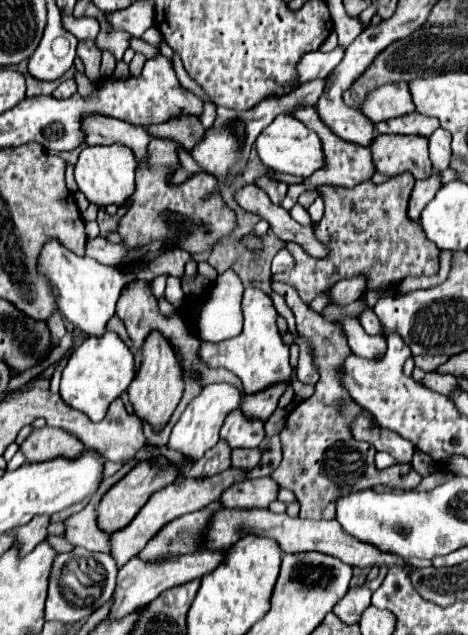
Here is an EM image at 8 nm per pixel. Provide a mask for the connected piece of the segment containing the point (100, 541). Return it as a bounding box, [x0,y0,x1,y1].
[65,504,109,554]

